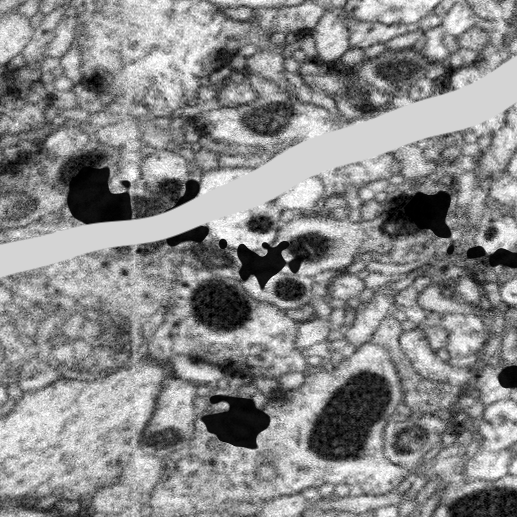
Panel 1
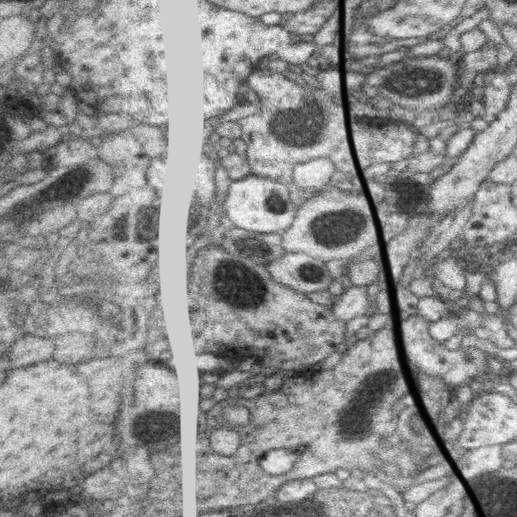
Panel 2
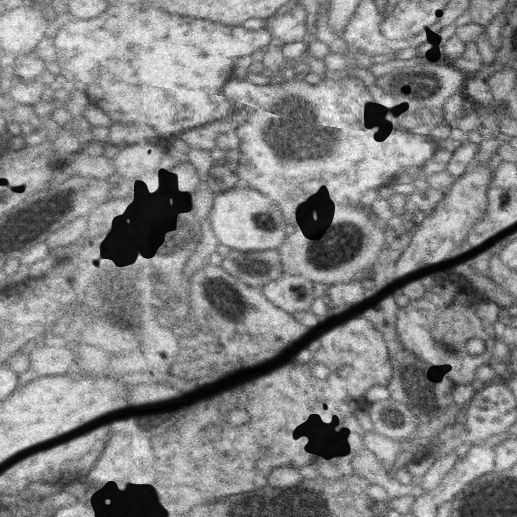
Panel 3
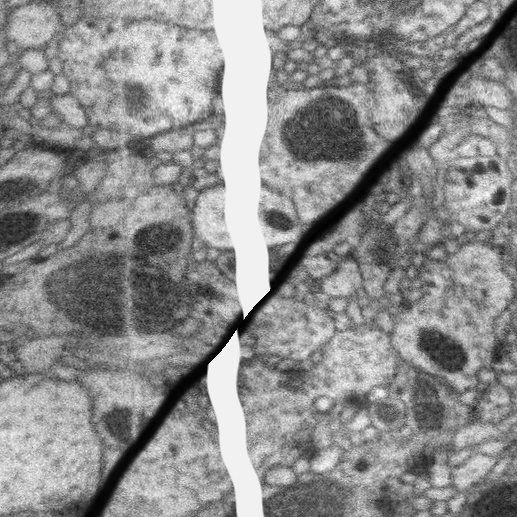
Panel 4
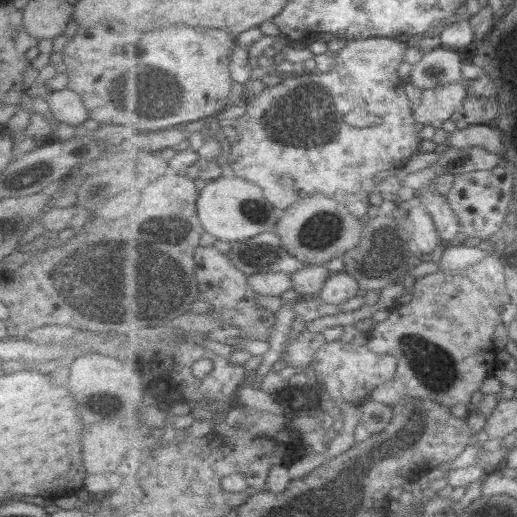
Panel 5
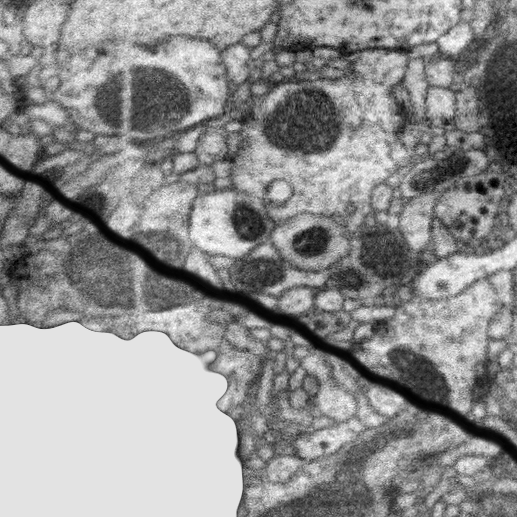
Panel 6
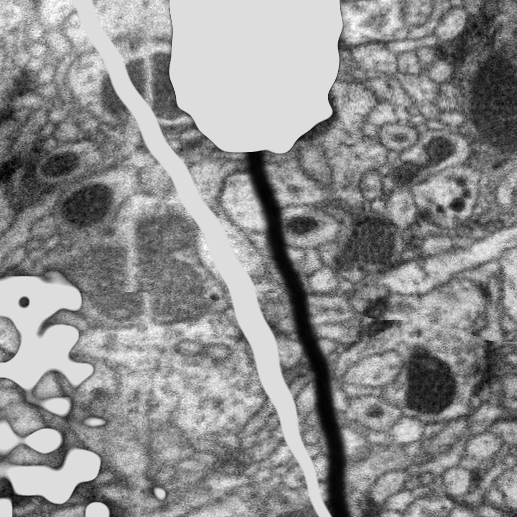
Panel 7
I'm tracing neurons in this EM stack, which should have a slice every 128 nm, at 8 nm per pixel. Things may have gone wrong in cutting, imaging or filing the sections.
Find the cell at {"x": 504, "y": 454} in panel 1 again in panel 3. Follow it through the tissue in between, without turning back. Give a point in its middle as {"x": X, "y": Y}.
{"x": 480, "y": 461}

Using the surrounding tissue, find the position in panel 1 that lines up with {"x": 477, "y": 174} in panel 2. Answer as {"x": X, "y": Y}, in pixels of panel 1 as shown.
{"x": 477, "y": 191}

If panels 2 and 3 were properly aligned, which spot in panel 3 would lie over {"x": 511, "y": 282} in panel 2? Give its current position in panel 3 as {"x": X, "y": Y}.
{"x": 516, "y": 268}

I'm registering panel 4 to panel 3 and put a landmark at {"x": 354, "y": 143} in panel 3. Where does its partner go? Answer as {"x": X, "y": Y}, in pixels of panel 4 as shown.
{"x": 370, "y": 147}

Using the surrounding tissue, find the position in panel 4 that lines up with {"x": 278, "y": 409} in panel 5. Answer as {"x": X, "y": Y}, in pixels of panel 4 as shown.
{"x": 282, "y": 399}

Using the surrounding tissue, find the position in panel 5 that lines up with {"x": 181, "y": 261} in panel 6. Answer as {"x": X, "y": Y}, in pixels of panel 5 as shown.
{"x": 190, "y": 245}

